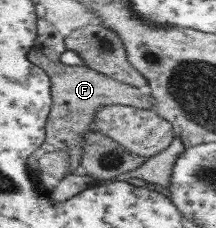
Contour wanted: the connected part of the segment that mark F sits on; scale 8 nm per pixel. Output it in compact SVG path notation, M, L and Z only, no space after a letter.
M37 49L28 51L28 60L47 72L50 77L52 106L46 121L46 138L40 145L47 151L75 147L75 133L79 133L79 143L89 130L94 129L94 115L104 105L126 105L141 109L155 109L155 100L151 95L141 94L139 88L103 75L89 66L68 66L51 61Z

